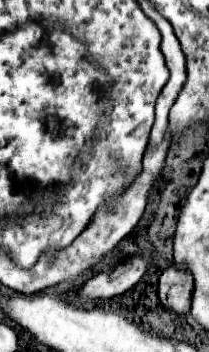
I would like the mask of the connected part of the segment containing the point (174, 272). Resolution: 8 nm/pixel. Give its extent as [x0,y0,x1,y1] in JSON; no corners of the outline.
[158,264,192,314]

